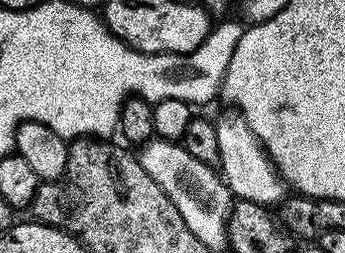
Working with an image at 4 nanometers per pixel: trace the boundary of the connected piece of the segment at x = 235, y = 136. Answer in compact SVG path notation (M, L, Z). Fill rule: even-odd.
M242 117L215 118L214 126L219 149L218 169L224 184L231 189L236 199L253 200L268 208L278 207L284 201L285 183L275 165L267 156L266 150L259 144L255 133L249 129Z

